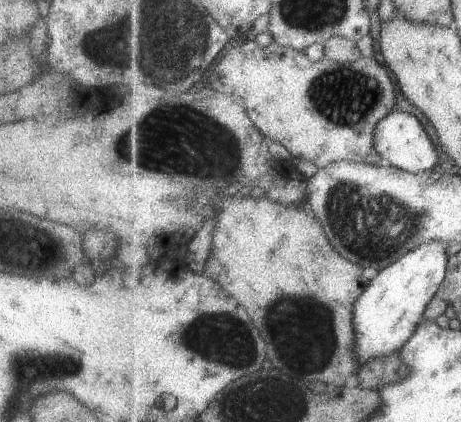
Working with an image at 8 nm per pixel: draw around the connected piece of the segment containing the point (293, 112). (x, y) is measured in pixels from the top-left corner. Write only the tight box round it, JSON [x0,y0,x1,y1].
[205,39,397,169]

